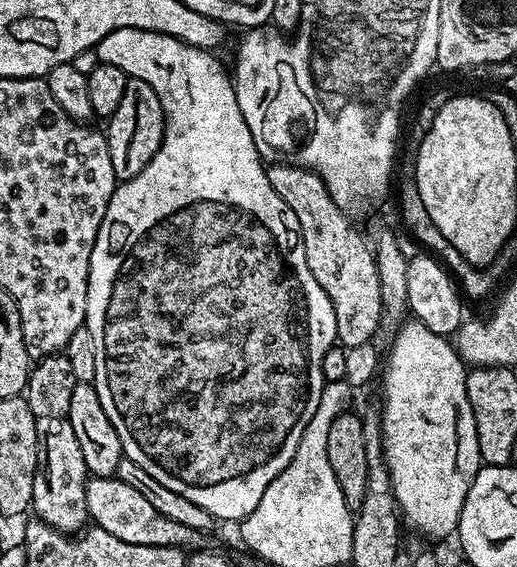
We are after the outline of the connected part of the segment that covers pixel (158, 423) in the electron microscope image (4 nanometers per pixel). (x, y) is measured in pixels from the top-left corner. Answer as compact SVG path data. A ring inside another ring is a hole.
M119 28L111 32L111 36L103 36L95 51L98 62L115 64L115 68L123 68L130 78L138 78L155 88L155 96L159 96L159 104L163 104L165 131L159 152L151 156L147 168L113 191L91 252L84 326L91 332L91 340L95 340L92 384L99 392L99 404L103 404L107 420L111 420L115 432L119 432L121 452L128 461L139 464L147 476L155 476L155 480L171 488L171 492L179 492L179 496L187 496L191 504L199 504L199 508L212 514L214 519L226 518L237 524L255 512L255 504L259 504L267 484L291 464L291 456L295 456L295 448L299 448L299 440L303 440L303 432L307 424L311 424L315 408L319 408L319 396L326 383L323 356L327 356L337 342L335 308L331 308L331 300L327 292L319 288L319 280L315 280L311 268L307 268L299 220L295 220L295 212L291 212L279 192L271 188L266 163L261 163L262 151L257 149L251 128L247 128L247 120L243 120L243 112L239 112L234 79L213 52L175 40L175 36L139 28Z

